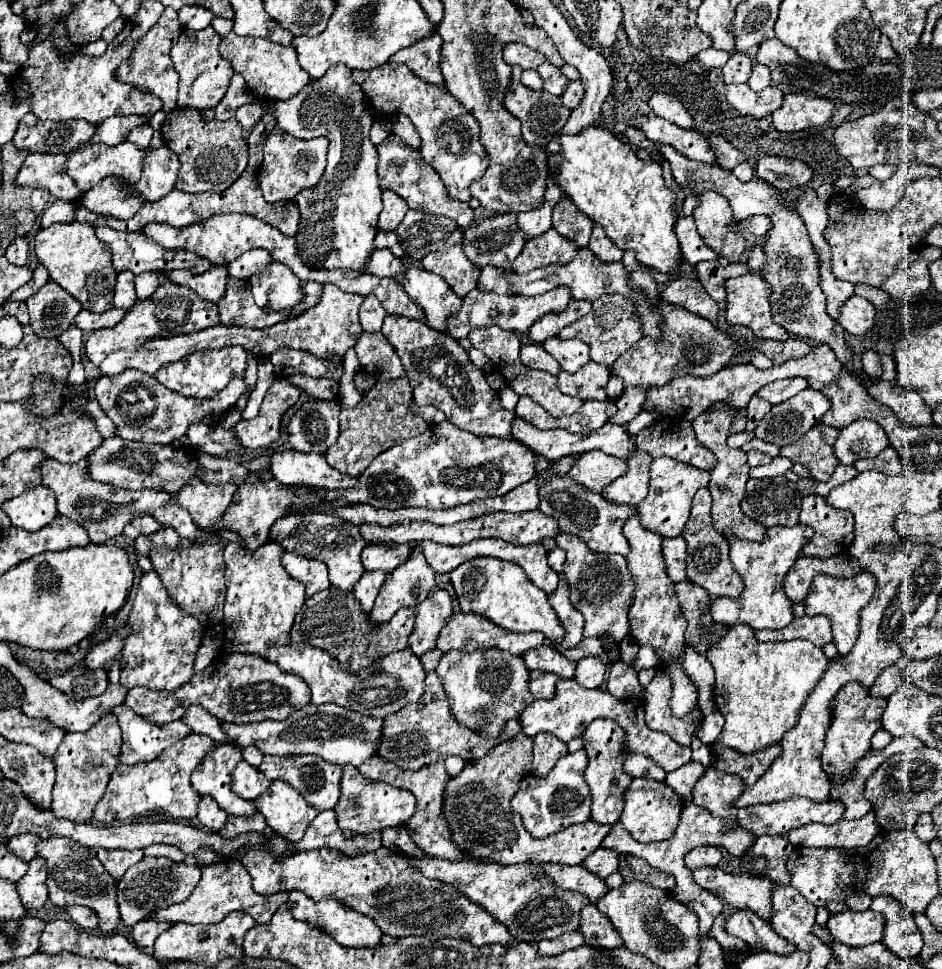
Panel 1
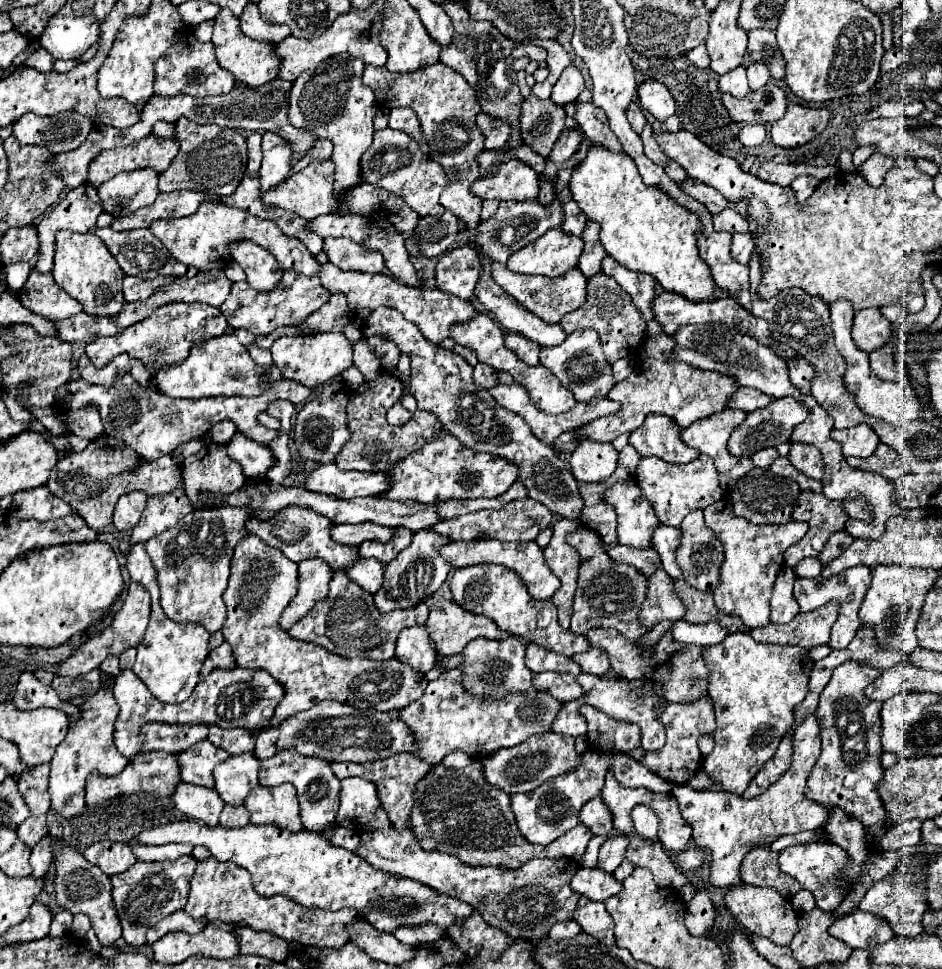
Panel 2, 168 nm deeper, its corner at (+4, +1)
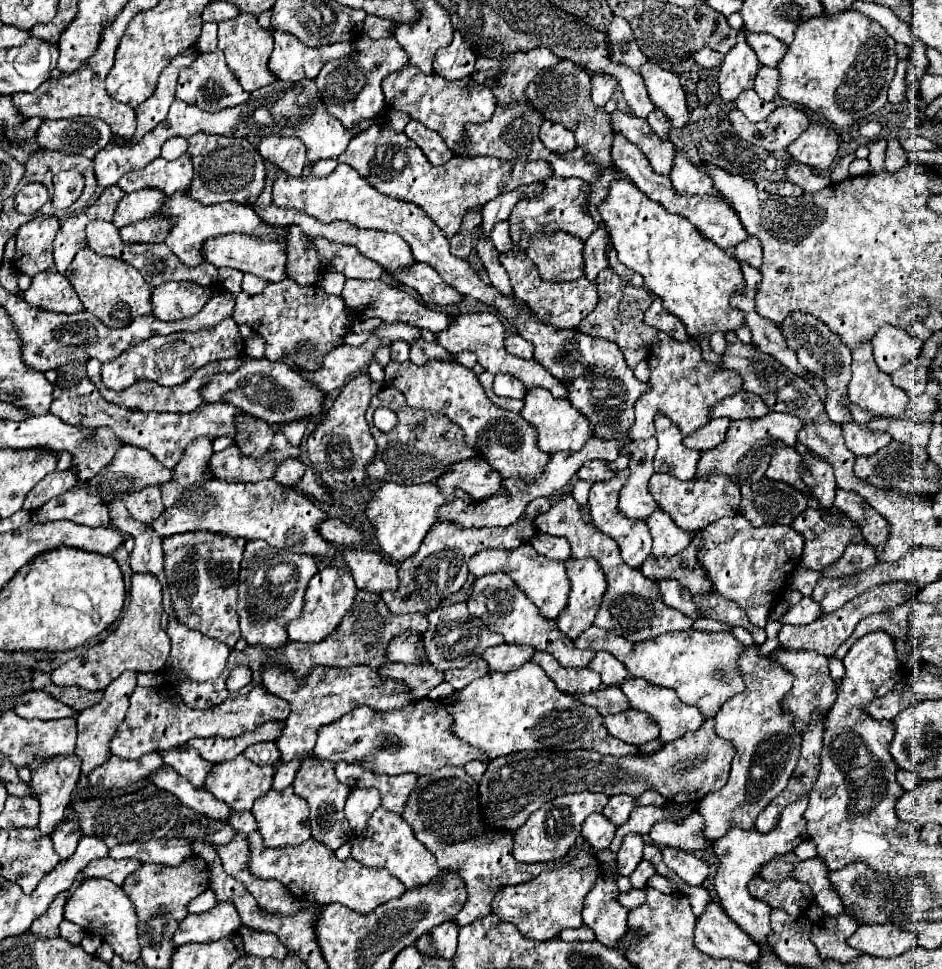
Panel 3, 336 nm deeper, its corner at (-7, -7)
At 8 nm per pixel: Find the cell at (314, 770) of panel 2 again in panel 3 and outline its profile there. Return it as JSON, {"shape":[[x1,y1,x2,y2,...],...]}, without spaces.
{"shape":[[313,756,305,758,295,774,295,780,293,780,293,790,297,796,305,798,309,808,311,808,311,830,313,830,313,838,323,842,327,848,331,850,337,850,341,844,345,844,353,830,343,814,343,806,345,806,345,800,351,792,349,786,341,784,337,778,335,778,335,764,331,762,325,762,325,760,315,760]]}

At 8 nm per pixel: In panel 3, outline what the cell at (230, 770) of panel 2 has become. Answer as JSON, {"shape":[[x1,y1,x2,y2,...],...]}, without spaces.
{"shape":[[243,756,215,764,207,778,207,790,231,810,251,810,253,802,265,796,273,784,273,766,259,766]]}

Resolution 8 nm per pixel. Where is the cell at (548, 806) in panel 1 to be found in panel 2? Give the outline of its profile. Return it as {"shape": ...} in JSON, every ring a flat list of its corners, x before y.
{"shape":[[586,752,582,754,582,766,578,770,572,770,564,776,550,778,544,782,540,788,526,792,526,794,514,794,512,796,512,812,516,816,516,824,520,834,530,842,530,844,550,844,570,828,578,824,578,812,580,808,600,796,600,790,604,786,604,776,608,770,612,770,616,764,628,764,630,758,626,754,618,754,616,758,612,756,600,756,598,752]]}

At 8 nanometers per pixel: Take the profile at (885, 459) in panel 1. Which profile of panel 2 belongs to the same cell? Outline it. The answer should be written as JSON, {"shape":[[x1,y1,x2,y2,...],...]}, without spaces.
{"shape":[[880,444,876,448,876,452,868,458,848,458,848,464,852,468,858,468,858,470,876,472,876,474,880,474,892,482,910,470,908,464,896,454,896,450,888,448,886,444]]}

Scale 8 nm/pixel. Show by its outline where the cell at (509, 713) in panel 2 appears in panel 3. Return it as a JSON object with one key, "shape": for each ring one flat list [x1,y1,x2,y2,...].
{"shape":[[527,662,513,672,491,672,475,678,463,690,449,696,449,712,453,716,451,732,473,748,487,754,489,760,509,756,521,750,539,748,593,748,603,756,635,756,639,750,613,738,601,724,595,708,579,704,573,696,559,692,555,682,535,664]]}

